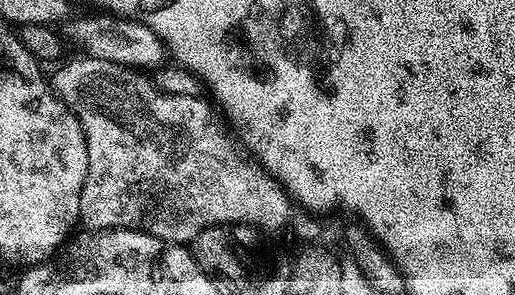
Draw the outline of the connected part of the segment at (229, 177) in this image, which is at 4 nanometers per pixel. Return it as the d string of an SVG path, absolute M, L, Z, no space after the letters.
M88 56L80 57L73 58L70 62L68 60L62 61L54 69L58 70L51 74L51 85L53 93L61 99L61 102L79 120L79 124L83 128L85 143L87 144L87 176L83 180L83 188L81 189L81 216L79 219L80 225L86 231L138 230L144 234L155 236L164 242L189 244L199 236L199 232L203 232L212 226L239 226L244 224L264 232L264 230L277 230L285 221L285 225L290 221L289 204L291 205L291 200L286 191L282 189L280 182L271 177L261 167L261 163L256 158L246 153L242 143L234 135L234 139L229 135L230 127L226 125L222 115L212 105L209 107L204 102L204 97L165 94L156 86L154 79L140 69L131 66L120 66L111 60L99 60Z

